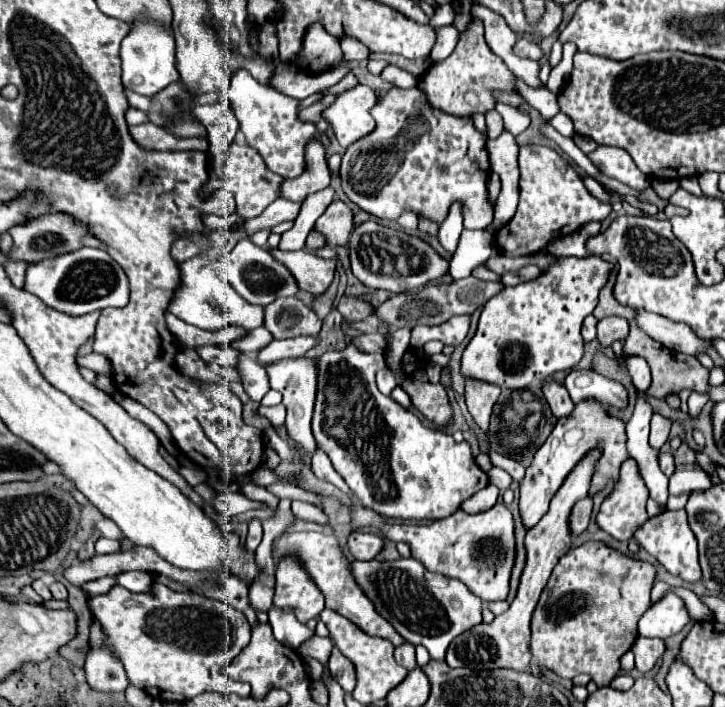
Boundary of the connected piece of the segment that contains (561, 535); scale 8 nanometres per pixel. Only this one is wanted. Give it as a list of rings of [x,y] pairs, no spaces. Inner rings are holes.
[[[595,448],[587,452],[587,456],[571,470],[571,474],[565,478],[563,486],[557,490],[557,494],[551,500],[549,512],[533,526],[525,536],[527,546],[527,564],[521,576],[521,584],[517,590],[515,600],[511,602],[509,610],[501,616],[495,616],[493,622],[477,624],[471,630],[463,632],[455,642],[451,642],[447,650],[447,664],[451,668],[475,668],[475,670],[493,670],[493,668],[509,668],[515,672],[531,672],[531,654],[529,654],[529,622],[533,608],[539,600],[541,590],[545,588],[551,570],[559,562],[559,558],[571,548],[571,530],[569,530],[569,514],[577,500],[585,498],[589,494],[591,476],[595,472],[595,464],[601,458],[601,450]],[[489,640],[493,646],[489,646]]]

